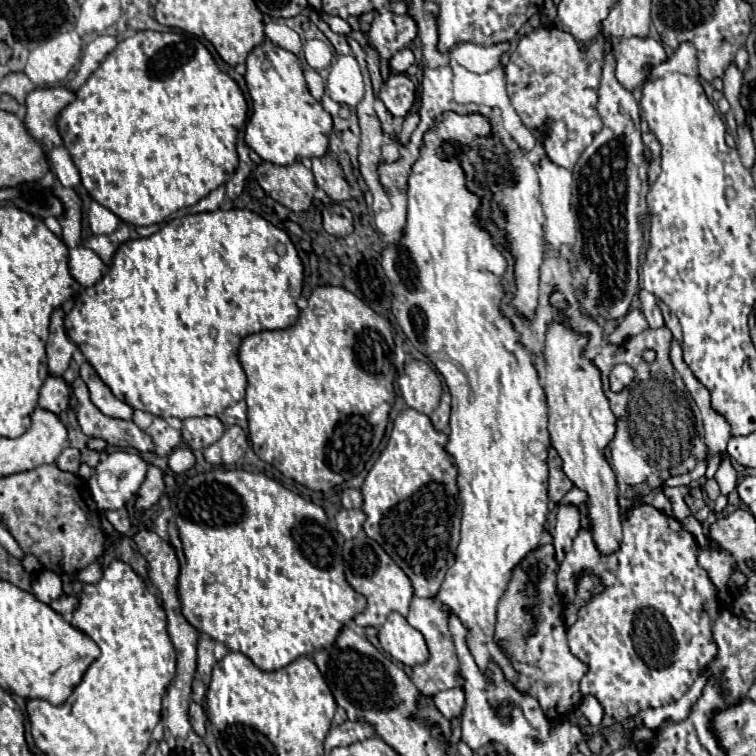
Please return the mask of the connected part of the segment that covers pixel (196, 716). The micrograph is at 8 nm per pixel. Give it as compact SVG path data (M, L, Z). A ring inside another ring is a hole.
M190 703L188 715L190 715L190 725L192 725L192 729L202 737L202 735L206 733L206 713L204 713L202 705Z

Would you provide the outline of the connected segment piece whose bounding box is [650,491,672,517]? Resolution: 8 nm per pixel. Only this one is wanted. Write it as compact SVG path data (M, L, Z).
M658 491L658 493L654 495L654 499L650 501L650 505L656 507L656 509L662 509L662 513L666 513L666 515L672 517L672 501L670 501L662 491Z

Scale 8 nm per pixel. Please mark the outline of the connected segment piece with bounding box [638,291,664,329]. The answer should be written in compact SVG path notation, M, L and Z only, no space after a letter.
M640 291L638 295L640 295L640 301L642 301L642 313L644 313L648 325L652 329L664 327L664 319L662 319L662 313L660 313L660 309L656 305L656 297L652 293L648 293L648 291Z

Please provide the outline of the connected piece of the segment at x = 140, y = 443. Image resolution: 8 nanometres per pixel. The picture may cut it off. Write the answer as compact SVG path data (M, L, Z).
M80 377L72 383L72 389L74 389L74 395L78 399L76 417L78 417L78 423L80 423L80 429L84 435L100 437L108 445L114 445L118 449L132 447L138 453L154 453L152 437L146 435L136 423L106 417L104 413L100 413L100 409L90 401L88 387Z

